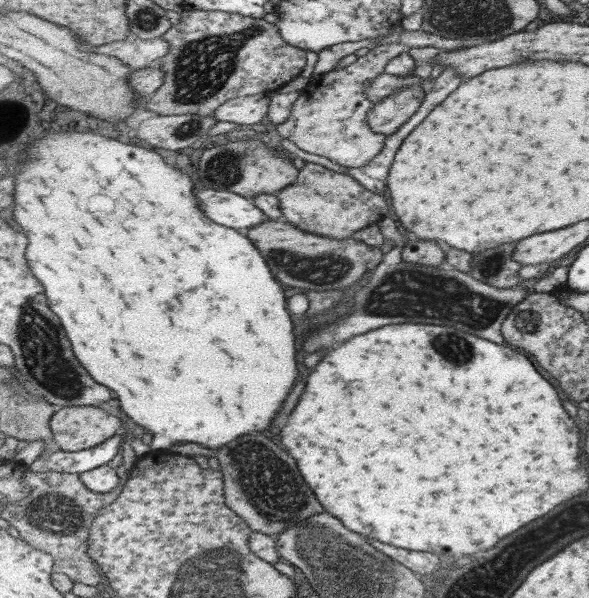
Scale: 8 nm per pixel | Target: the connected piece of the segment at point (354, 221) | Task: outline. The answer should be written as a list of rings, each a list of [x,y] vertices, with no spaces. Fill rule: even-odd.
[[[302,163],[297,181],[278,191],[283,220],[315,235],[347,239],[389,213],[389,201],[365,187],[349,173],[338,173],[315,163]]]

